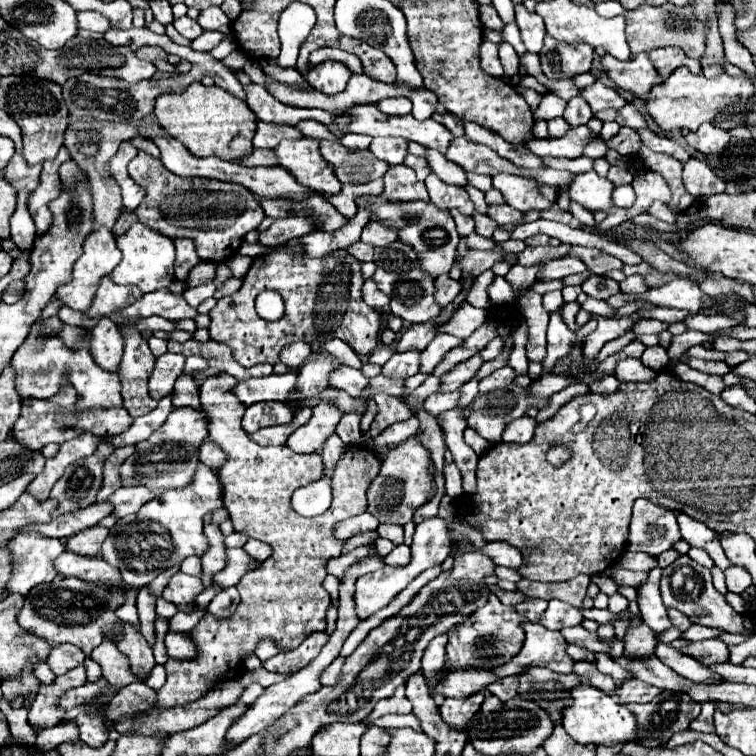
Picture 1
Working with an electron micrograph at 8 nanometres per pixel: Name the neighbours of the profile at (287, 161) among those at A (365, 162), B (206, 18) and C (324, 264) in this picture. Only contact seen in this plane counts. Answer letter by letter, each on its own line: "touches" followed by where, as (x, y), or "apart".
A: touches (328, 163)
B: apart
C: apart

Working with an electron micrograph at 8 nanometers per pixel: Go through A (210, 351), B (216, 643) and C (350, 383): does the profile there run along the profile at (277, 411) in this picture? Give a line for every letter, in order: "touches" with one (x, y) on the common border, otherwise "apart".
A: apart
B: touches (241, 422)
C: apart

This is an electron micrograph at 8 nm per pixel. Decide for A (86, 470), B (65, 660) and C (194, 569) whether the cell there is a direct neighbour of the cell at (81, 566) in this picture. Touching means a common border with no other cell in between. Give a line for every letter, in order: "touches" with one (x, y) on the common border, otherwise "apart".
A: apart
B: apart
C: apart

